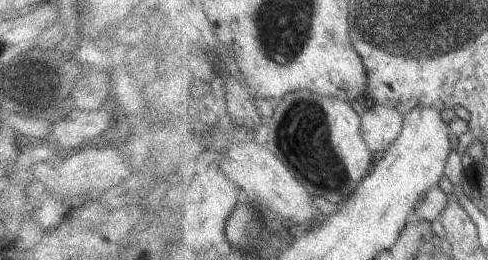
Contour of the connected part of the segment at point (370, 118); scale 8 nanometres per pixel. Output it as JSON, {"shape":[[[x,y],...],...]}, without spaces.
{"shape":[[[376,104],[362,116],[362,125],[367,147],[371,147],[373,152],[385,153],[389,147],[394,146],[399,135],[402,135],[406,117],[395,107]]]}

